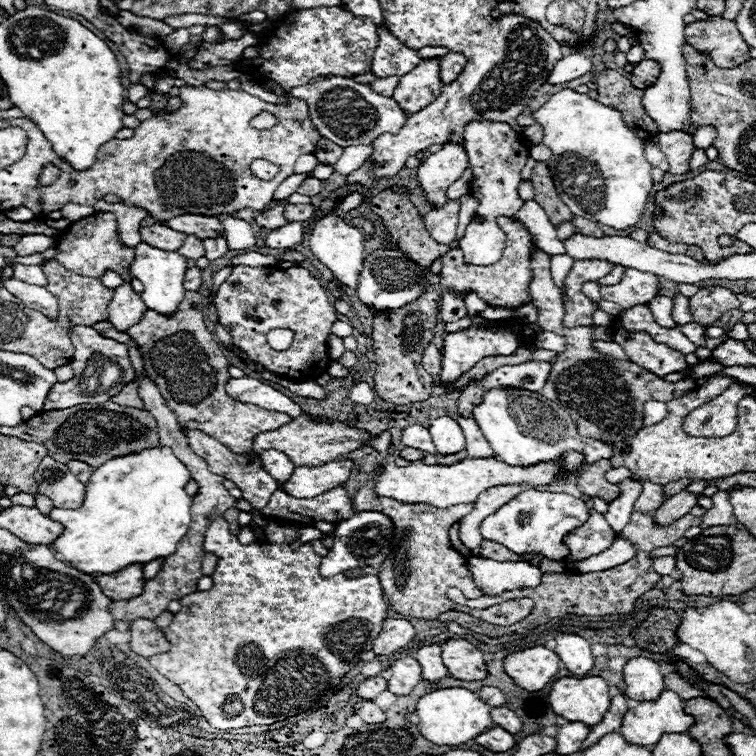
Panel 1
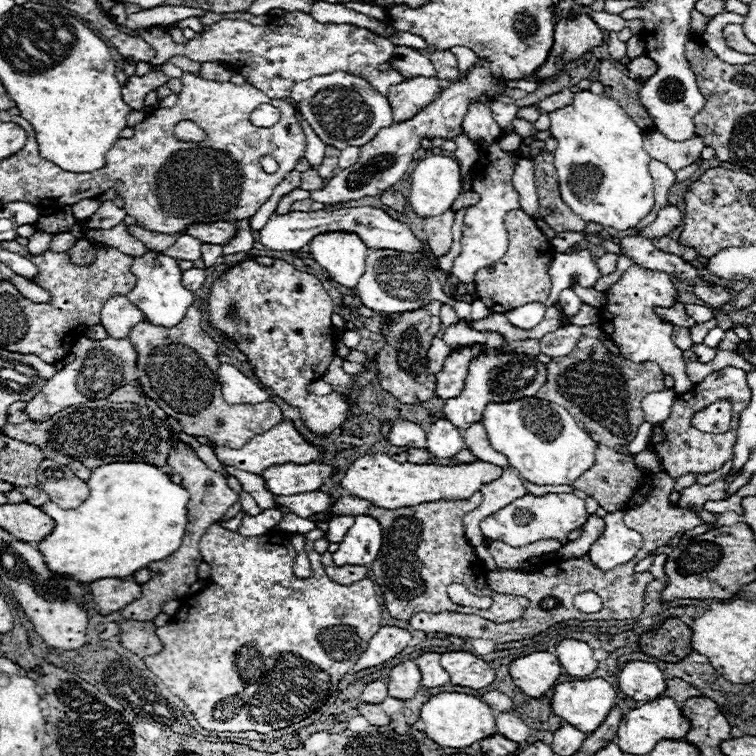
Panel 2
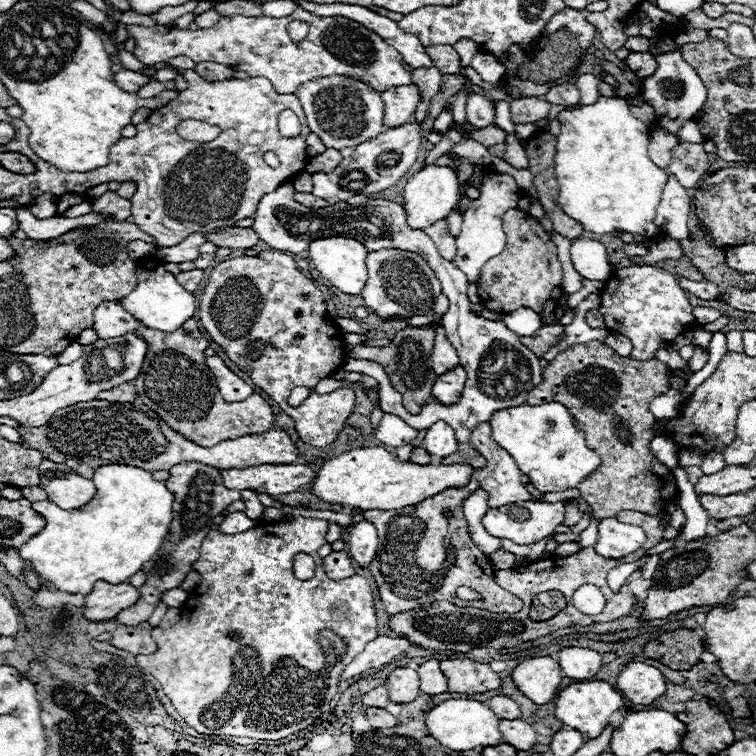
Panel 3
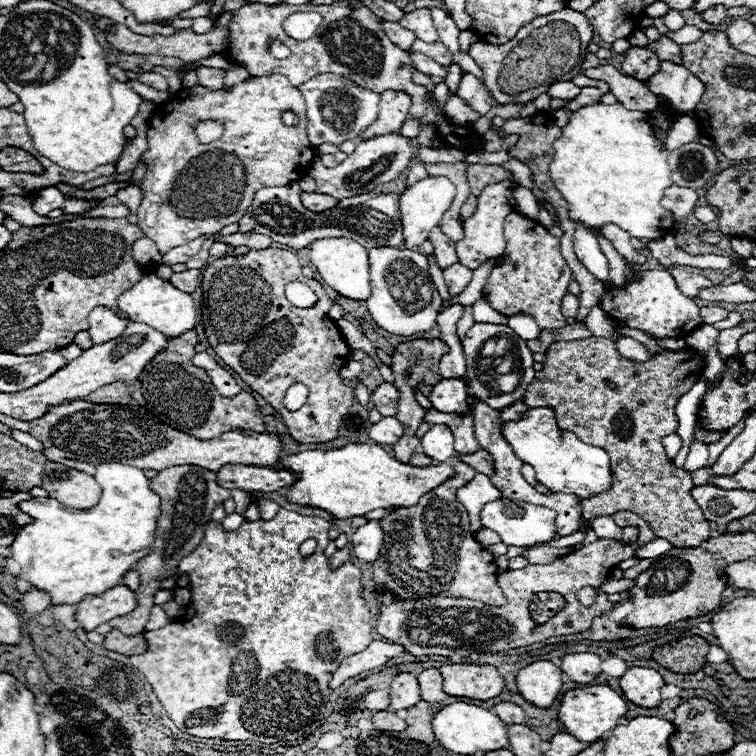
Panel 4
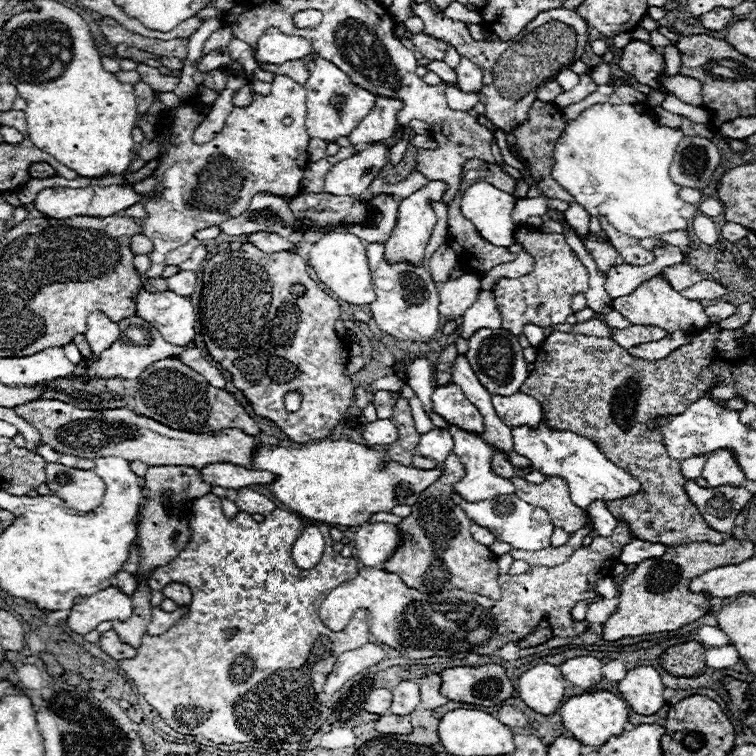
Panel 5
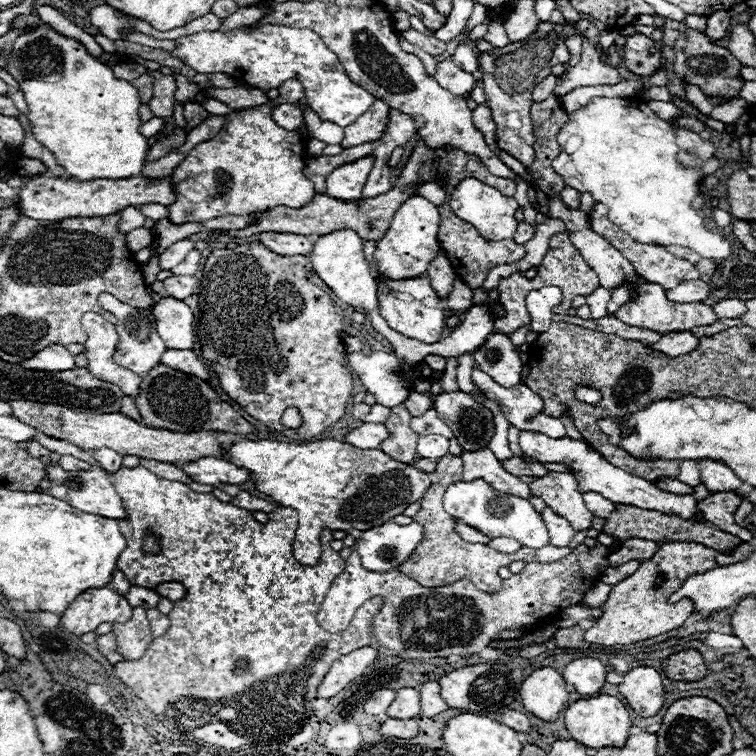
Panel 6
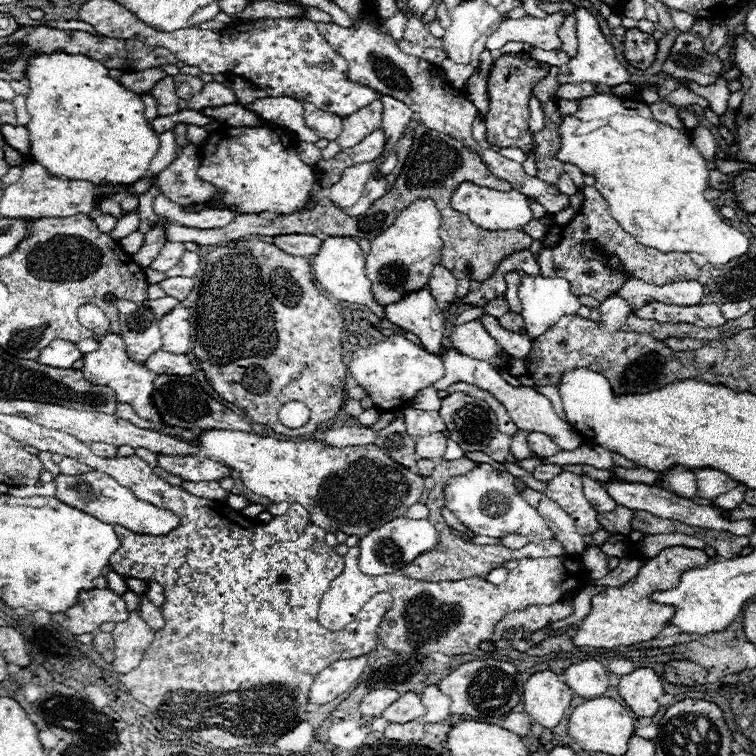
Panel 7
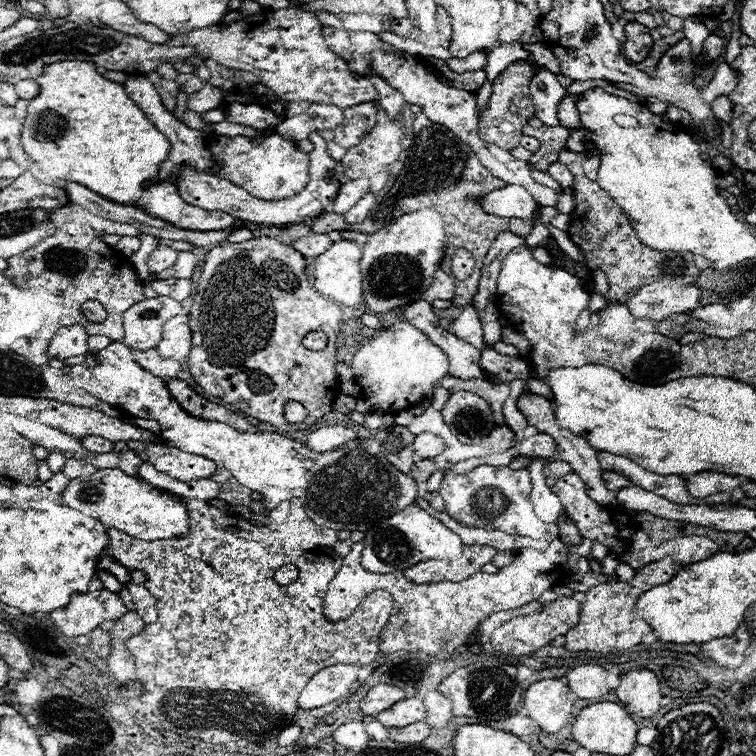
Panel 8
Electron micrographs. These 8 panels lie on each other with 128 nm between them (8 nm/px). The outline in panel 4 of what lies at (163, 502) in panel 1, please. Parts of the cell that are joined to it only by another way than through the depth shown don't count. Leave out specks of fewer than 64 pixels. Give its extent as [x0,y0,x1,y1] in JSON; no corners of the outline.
[12,462,160,604]

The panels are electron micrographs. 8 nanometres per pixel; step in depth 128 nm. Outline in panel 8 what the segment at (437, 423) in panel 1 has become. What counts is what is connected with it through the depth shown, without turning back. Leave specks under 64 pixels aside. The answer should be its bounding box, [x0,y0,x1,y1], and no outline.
[412,434,444,458]

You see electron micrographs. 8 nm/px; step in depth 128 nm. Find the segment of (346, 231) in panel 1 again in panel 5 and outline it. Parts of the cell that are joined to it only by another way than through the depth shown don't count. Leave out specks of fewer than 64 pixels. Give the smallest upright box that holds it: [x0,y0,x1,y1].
[310,232,376,304]

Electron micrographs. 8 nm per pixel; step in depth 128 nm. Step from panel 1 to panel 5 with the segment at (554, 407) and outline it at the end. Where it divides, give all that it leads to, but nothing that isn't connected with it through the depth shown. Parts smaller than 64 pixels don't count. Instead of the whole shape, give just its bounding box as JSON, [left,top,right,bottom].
[512,422,640,527]

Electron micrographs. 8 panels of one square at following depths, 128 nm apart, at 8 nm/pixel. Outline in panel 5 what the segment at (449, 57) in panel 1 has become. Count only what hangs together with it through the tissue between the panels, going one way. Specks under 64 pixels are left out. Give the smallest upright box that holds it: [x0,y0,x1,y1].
[412,34,448,60]

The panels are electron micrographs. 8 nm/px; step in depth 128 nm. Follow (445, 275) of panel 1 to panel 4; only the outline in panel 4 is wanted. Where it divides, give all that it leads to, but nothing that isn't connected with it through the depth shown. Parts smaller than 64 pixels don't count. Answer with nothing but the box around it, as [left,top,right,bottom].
[484,212,572,330]

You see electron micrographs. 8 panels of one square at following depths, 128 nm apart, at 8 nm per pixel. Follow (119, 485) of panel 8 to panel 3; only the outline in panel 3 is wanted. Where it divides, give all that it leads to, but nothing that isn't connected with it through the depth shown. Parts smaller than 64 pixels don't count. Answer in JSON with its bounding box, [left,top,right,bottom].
[40,458,96,510]

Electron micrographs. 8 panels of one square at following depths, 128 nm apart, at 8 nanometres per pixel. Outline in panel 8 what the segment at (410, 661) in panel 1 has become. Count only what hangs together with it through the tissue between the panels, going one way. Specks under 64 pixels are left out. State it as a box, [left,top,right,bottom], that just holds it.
[376,698,426,728]

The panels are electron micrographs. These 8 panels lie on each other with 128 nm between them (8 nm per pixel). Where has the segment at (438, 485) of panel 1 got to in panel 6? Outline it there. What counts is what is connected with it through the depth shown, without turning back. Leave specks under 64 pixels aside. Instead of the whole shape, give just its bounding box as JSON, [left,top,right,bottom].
[224,440,432,564]

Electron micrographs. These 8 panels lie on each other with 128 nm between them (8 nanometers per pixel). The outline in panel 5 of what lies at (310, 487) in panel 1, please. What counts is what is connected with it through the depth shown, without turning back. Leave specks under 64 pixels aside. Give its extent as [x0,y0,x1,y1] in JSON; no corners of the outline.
[200,462,276,488]

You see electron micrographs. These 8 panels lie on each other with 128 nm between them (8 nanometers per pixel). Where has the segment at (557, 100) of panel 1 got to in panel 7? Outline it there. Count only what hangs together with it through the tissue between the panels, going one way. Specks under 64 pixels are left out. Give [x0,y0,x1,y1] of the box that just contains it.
[556,94,748,264]

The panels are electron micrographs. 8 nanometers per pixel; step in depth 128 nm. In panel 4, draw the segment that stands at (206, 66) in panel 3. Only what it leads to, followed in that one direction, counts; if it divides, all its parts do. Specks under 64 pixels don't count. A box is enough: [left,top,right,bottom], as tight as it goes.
[196,66,224,90]

